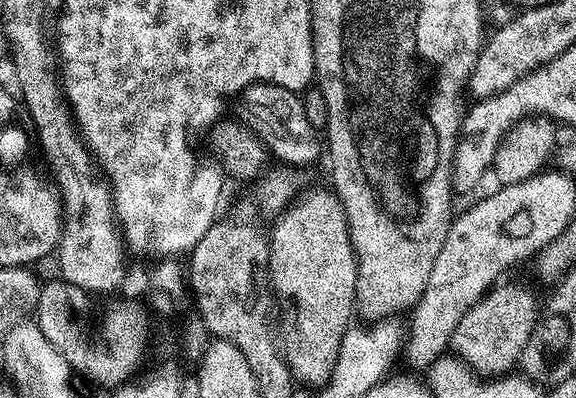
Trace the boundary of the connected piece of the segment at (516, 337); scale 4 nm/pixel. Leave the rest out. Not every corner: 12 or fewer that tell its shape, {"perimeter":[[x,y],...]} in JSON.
{"perimeter":[[501,281],[463,313],[452,354],[482,377],[510,374],[539,318]]}

